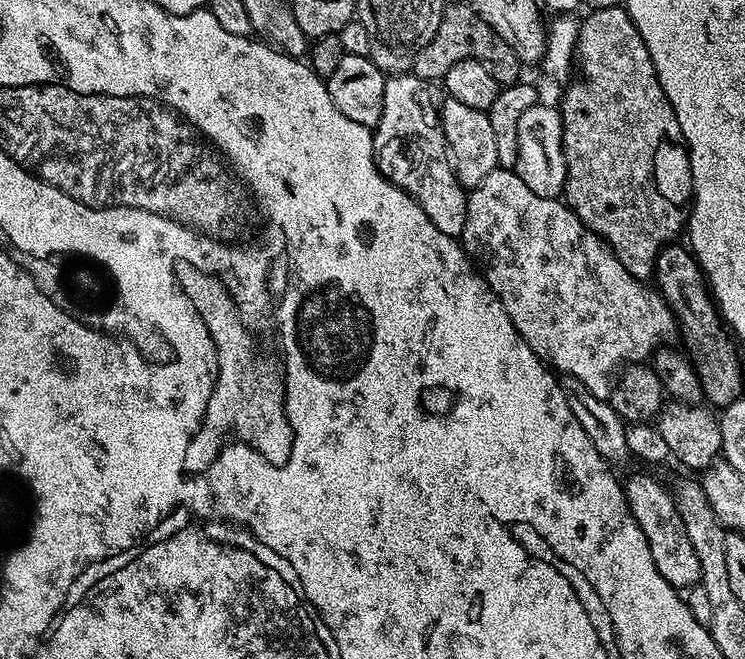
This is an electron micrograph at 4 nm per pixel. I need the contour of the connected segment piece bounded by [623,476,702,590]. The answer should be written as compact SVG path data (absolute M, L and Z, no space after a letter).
M632 476L623 485L624 496L628 500L628 509L638 522L646 542L650 546L650 554L654 558L654 566L658 566L658 574L670 582L678 590L687 590L700 584L702 569L698 557L686 534L686 526L679 517L672 492L664 489L652 476Z

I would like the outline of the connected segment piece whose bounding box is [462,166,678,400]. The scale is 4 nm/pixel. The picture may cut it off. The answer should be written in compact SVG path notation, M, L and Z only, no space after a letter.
M497 166L493 172L486 174L486 178L478 187L468 192L462 247L468 253L469 260L482 273L484 281L490 286L490 290L498 298L498 302L502 302L502 310L506 310L506 314L510 314L510 322L514 322L518 334L530 346L530 350L534 350L534 354L538 354L540 360L547 361L557 373L565 372L563 374L565 377L582 382L582 386L586 386L586 390L590 390L590 394L594 394L600 400L607 400L608 395L612 393L614 377L621 369L629 364L647 361L663 345L660 343L670 339L677 331L676 317L673 316L672 309L655 287L631 276L626 270L626 266L622 266L622 262L618 262L612 249L601 240L600 235L590 231L574 215L567 203L561 202L559 199L538 198L538 194L534 194L534 190L530 190L530 186L526 186L526 182L522 182L522 178L518 178L518 174L511 168Z

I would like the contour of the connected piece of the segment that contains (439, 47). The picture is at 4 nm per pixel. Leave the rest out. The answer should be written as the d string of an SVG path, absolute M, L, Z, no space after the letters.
M449 3L444 10L444 18L434 38L414 58L410 69L411 75L429 82L443 81L446 70L454 66L454 62L463 60L480 60L496 74L496 81L502 86L515 84L521 79L522 65L516 52L506 43L480 15L472 9L471 3Z

